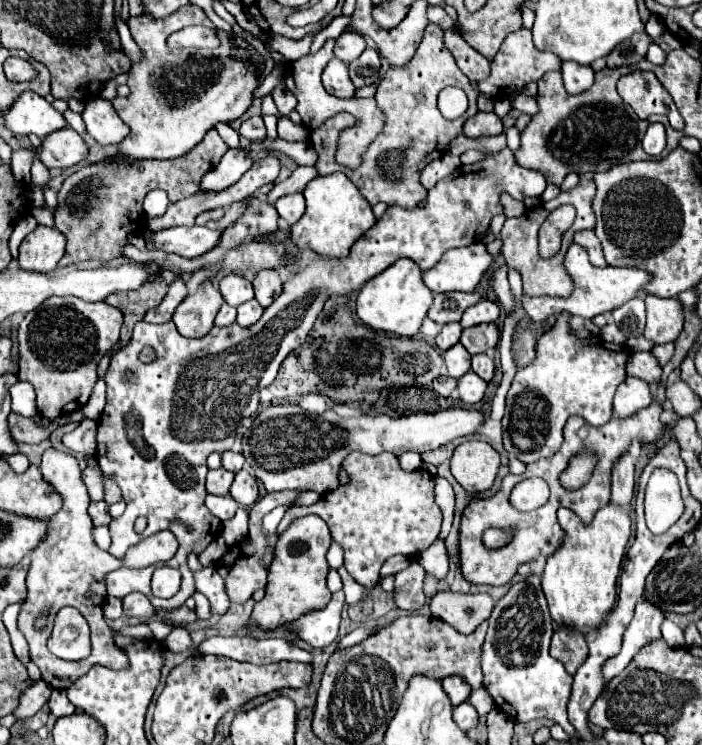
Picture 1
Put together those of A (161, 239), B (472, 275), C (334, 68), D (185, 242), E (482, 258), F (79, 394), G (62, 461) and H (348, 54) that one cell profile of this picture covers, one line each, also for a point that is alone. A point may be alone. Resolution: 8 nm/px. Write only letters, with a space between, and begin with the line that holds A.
A D
B E
C
F
G
H

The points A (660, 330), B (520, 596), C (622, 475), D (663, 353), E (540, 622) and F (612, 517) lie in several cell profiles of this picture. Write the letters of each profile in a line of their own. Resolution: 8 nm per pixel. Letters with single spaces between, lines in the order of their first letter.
A
B E
C
D
F

